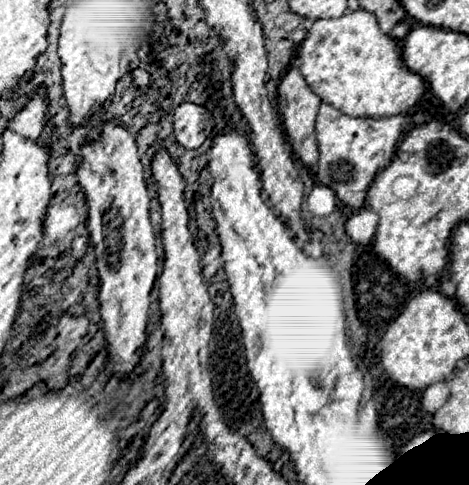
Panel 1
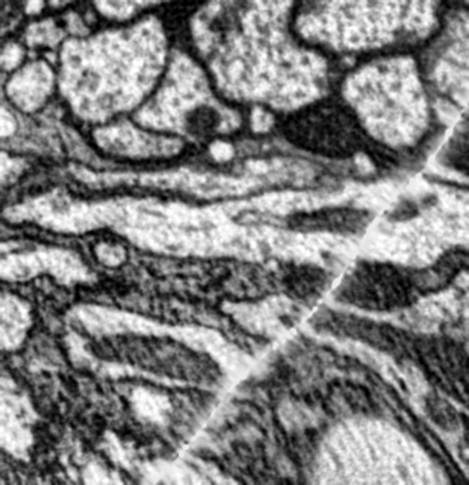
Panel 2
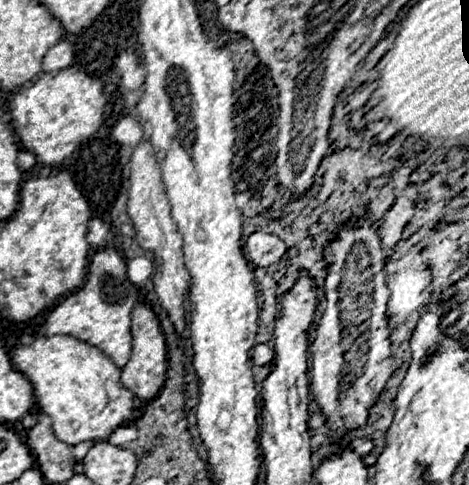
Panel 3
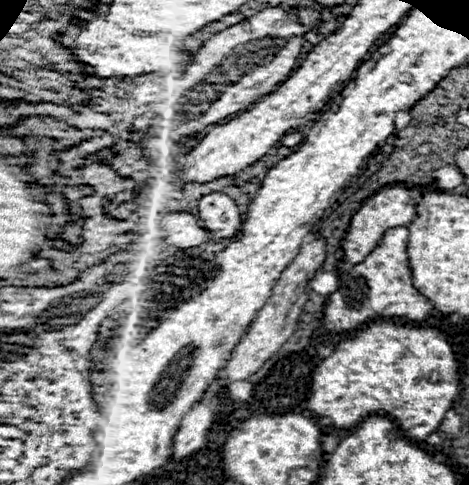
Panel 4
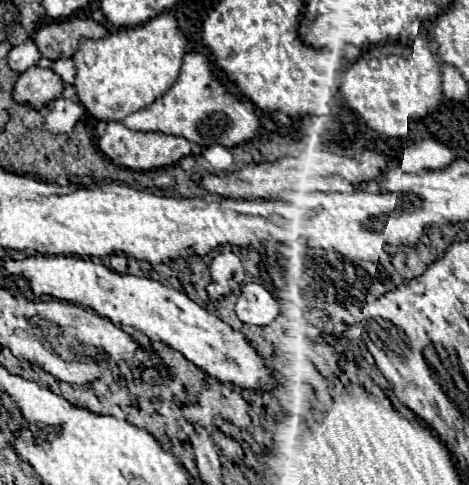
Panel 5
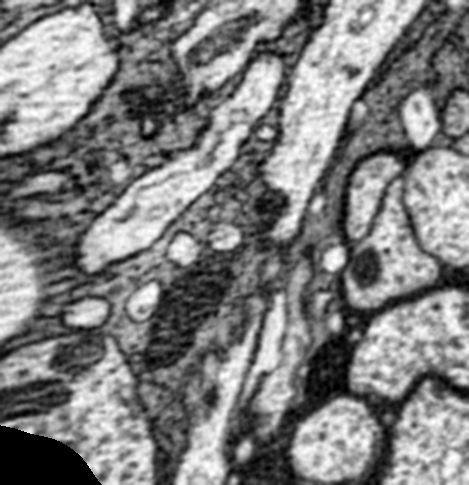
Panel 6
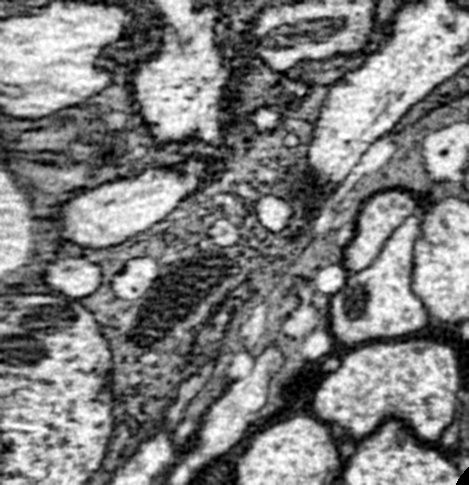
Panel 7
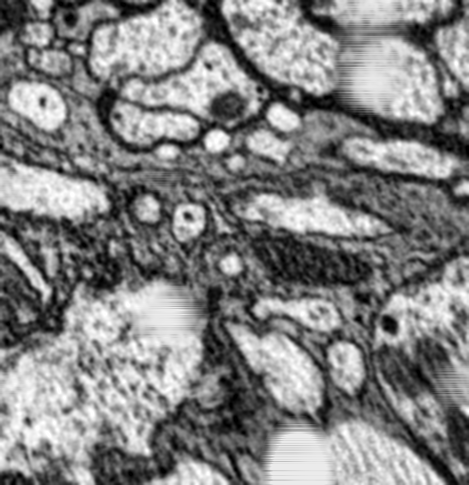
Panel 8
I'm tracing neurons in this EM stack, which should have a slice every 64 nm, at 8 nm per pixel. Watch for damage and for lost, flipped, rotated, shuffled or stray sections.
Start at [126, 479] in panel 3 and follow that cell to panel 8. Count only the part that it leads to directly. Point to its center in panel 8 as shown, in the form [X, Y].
[51, 62]

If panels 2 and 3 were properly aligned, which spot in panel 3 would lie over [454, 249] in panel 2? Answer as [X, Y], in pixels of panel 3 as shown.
[208, 28]

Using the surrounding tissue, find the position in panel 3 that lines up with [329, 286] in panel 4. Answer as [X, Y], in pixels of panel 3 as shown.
[133, 273]

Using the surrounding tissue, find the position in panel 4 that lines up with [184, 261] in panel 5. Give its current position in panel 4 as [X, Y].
[258, 195]

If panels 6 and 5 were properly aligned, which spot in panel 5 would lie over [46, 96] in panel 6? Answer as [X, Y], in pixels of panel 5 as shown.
[148, 481]

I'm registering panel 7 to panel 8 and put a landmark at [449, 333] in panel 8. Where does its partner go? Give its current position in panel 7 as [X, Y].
[48, 382]

